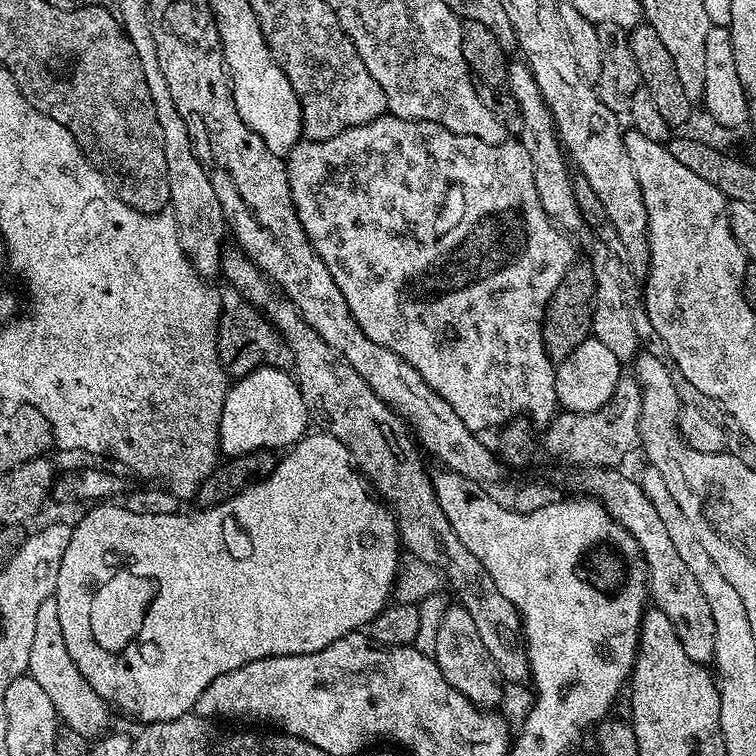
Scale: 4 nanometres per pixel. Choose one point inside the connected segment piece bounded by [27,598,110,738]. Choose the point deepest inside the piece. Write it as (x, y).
(76, 705)

